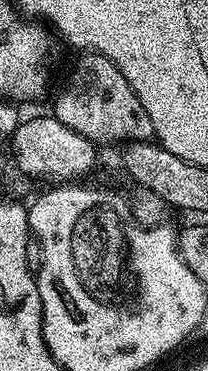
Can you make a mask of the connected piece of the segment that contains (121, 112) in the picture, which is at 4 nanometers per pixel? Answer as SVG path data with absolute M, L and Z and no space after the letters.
M83 53L76 61L67 84L55 99L53 114L69 129L81 133L81 137L96 145L146 143L155 139L153 121L149 121L149 113L145 113L141 97L133 93L133 85L125 81L121 69L101 53Z

